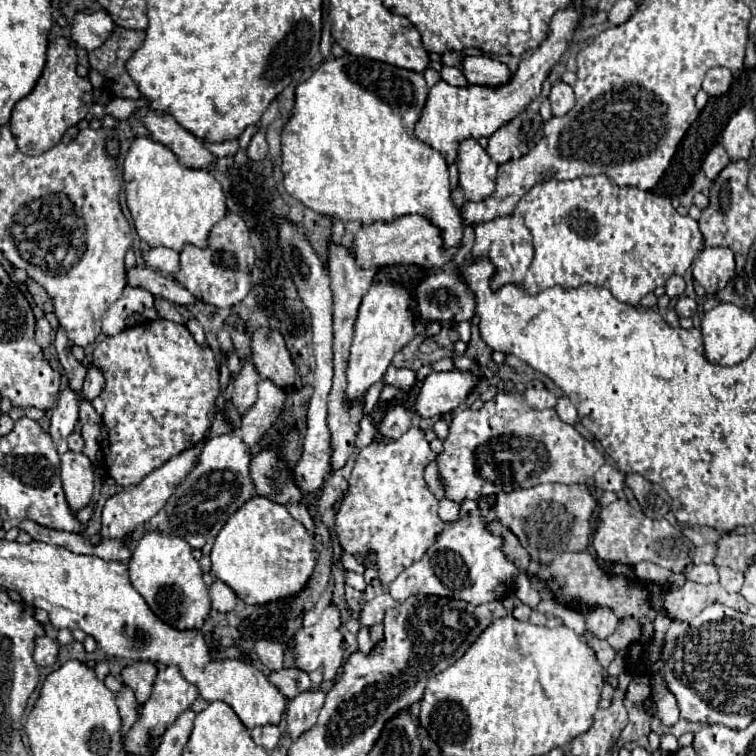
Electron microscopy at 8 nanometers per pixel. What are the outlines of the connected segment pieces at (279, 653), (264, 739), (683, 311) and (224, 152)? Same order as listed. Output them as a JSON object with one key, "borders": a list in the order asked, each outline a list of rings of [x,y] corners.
{"borders":[[[[259,640],[259,642],[255,642],[255,652],[265,668],[269,668],[269,670],[283,668],[283,646],[279,642]]],[[[267,724],[267,726],[257,726],[251,730],[251,738],[255,740],[255,744],[263,746],[267,752],[271,752],[277,744],[279,744],[279,738],[281,738],[281,732],[277,726],[273,724]]],[[[679,296],[677,304],[675,304],[675,312],[677,312],[679,318],[681,316],[693,316],[695,308],[697,308],[697,302],[691,300],[691,298],[687,298],[687,296]]],[[[229,140],[229,142],[219,142],[219,144],[211,144],[205,142],[205,148],[209,152],[213,152],[217,158],[225,158],[225,156],[233,156],[239,150],[239,142],[237,140]]]]}

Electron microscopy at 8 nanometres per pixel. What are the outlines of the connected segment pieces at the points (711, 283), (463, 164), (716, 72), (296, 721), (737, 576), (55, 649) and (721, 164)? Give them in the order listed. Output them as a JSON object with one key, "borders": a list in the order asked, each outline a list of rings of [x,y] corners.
{"borders":[[[[725,246],[705,248],[693,262],[693,278],[705,288],[709,296],[723,290],[733,276],[735,276],[733,250]]],[[[467,138],[457,150],[459,186],[467,200],[485,200],[495,190],[497,164],[487,156],[477,140]]],[[[711,68],[703,80],[703,90],[709,96],[721,96],[729,90],[733,82],[733,74],[727,68]]],[[[321,688],[307,690],[289,702],[287,708],[287,734],[295,740],[305,730],[309,730],[319,716],[319,710],[325,702],[325,692]]],[[[719,568],[719,580],[727,592],[739,592],[743,586],[743,574],[731,568]]],[[[39,636],[35,638],[35,650],[33,650],[33,660],[37,666],[51,666],[57,660],[59,654],[59,644],[51,638]]],[[[717,144],[717,146],[707,154],[707,158],[705,158],[705,162],[703,162],[703,170],[705,170],[705,174],[707,174],[709,180],[715,180],[717,174],[719,174],[727,164],[729,164],[727,152],[725,152],[725,148],[723,148],[721,144]]]]}

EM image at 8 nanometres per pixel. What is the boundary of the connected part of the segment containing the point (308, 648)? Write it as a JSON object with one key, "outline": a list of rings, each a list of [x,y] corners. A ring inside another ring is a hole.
{"outline":[[[335,604],[327,606],[319,622],[311,628],[301,628],[295,634],[295,666],[311,672],[323,666],[323,678],[335,680],[343,666],[343,634],[341,634],[341,612]]]}

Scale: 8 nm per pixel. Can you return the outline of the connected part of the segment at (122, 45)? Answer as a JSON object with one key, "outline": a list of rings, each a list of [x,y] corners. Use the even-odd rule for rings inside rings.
{"outline":[[[115,28],[113,34],[95,50],[89,52],[89,64],[97,70],[107,82],[105,86],[113,90],[117,98],[137,100],[141,98],[135,82],[131,80],[125,62],[135,54],[135,50],[143,44],[145,32],[143,30],[127,30]]]}

